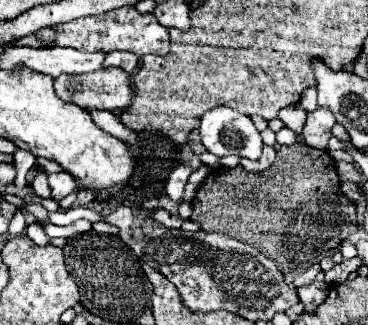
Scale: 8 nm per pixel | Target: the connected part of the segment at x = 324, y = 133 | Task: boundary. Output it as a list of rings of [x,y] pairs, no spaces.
[[[317,108],[313,112],[307,114],[307,124],[303,128],[303,138],[305,144],[317,150],[325,150],[331,134],[331,128],[337,124],[335,116],[331,116],[331,112],[327,112],[325,108]]]

